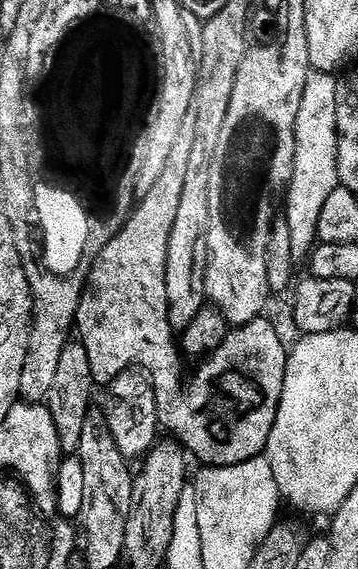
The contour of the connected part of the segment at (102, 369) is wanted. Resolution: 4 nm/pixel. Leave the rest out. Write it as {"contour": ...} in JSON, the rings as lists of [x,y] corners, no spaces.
{"contour":[[[188,125],[188,129],[182,129],[182,135],[178,135],[178,140],[170,151],[170,160],[163,168],[162,175],[158,175],[158,183],[154,183],[150,193],[139,200],[125,226],[98,255],[87,279],[86,291],[81,295],[74,329],[79,341],[86,347],[86,355],[90,355],[90,371],[97,386],[107,386],[123,364],[148,365],[148,369],[156,373],[160,408],[165,414],[160,418],[161,426],[174,433],[172,435],[179,444],[193,458],[196,456],[201,461],[201,466],[244,464],[247,460],[261,456],[268,448],[270,431],[274,431],[274,419],[278,415],[282,399],[289,350],[286,345],[284,349],[279,331],[267,321],[267,316],[261,315],[249,325],[229,331],[224,342],[199,362],[200,370],[193,375],[192,382],[184,385],[185,362],[182,360],[182,349],[177,338],[176,341],[172,338],[174,330],[168,318],[166,263],[170,231],[174,231],[174,219],[178,219],[178,207],[182,204],[182,191],[185,191],[186,171],[192,152],[192,125]]]}

